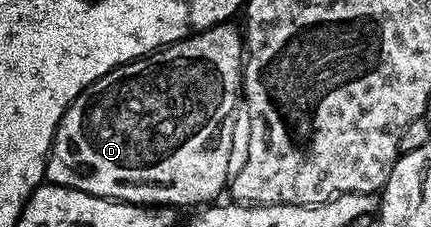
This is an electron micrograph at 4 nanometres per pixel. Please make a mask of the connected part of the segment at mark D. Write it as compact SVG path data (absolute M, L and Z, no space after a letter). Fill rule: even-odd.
M233 23L214 24L210 28L205 28L203 32L196 32L193 36L185 36L183 40L178 40L174 44L168 45L166 48L159 48L157 52L150 53L149 56L143 56L141 60L131 60L129 64L122 64L118 68L113 68L108 74L104 74L96 82L92 82L92 86L88 86L70 103L65 114L60 118L58 128L54 131L54 141L50 144L50 155L46 157L46 174L45 179L51 184L59 184L65 188L75 188L81 192L87 192L93 196L104 196L107 200L120 200L123 204L140 204L143 206L183 206L182 204L198 204L197 206L206 206L211 202L217 201L218 196L228 184L228 177L231 175L230 168L230 140L226 136L222 136L222 123L229 118L234 112L234 107L239 107L240 97L242 94L242 66L244 63L244 36L241 31L238 32L233 28Z

